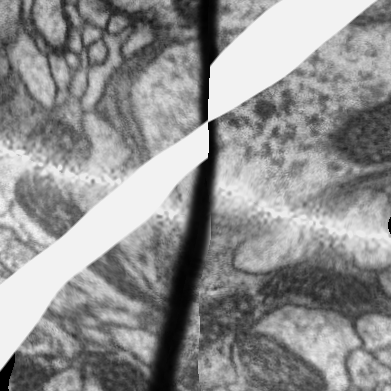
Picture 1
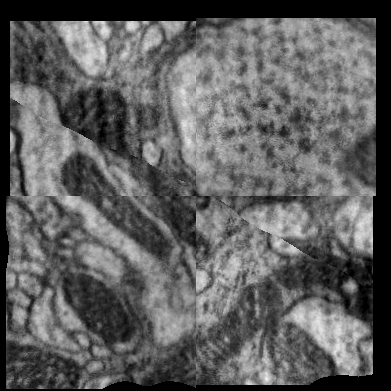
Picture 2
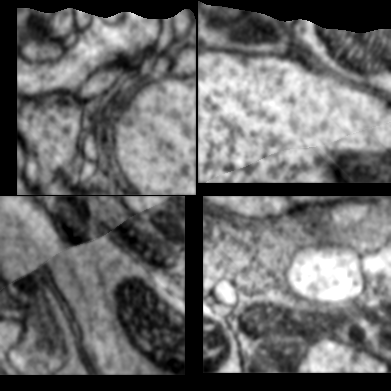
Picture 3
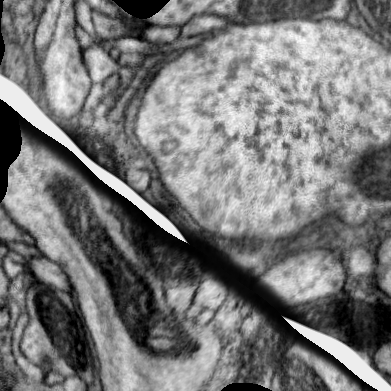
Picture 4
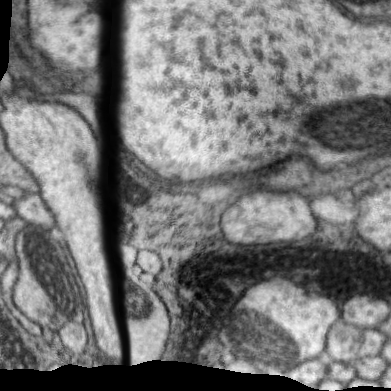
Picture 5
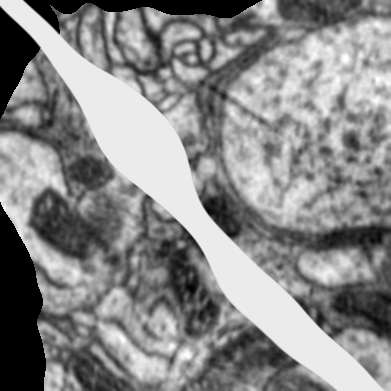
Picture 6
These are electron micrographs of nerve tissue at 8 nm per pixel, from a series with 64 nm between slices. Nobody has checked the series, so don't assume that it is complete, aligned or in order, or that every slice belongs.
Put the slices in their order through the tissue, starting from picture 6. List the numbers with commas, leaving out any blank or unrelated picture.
6, 1, 2, 4, 5, 3

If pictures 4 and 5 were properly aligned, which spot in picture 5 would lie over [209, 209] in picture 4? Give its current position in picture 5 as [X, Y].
[170, 162]

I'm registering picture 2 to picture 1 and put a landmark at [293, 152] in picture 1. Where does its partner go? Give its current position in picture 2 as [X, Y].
[317, 166]

